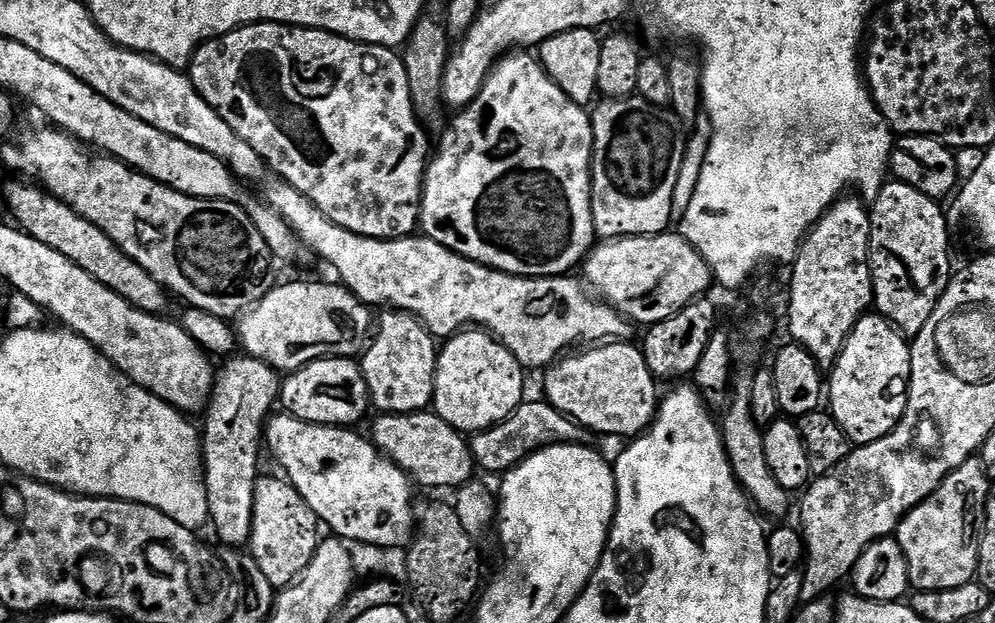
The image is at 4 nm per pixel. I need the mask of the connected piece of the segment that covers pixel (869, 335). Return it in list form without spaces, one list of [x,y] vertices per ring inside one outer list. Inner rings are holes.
[[[866,314],[853,326],[826,380],[826,404],[846,438],[856,446],[878,442],[900,425],[912,369],[909,341],[885,316]]]

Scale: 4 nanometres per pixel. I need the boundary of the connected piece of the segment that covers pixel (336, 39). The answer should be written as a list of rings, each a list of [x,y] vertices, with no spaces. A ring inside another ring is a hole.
[[[265,22],[247,24],[201,44],[192,55],[190,79],[198,94],[202,94],[202,98],[220,115],[226,126],[230,126],[230,130],[234,130],[234,134],[242,138],[242,142],[251,146],[262,157],[265,165],[280,175],[277,177],[283,183],[294,186],[294,190],[310,198],[310,202],[314,202],[314,206],[318,206],[318,210],[322,210],[322,214],[326,214],[330,222],[359,236],[375,240],[397,240],[403,236],[413,235],[420,228],[420,202],[424,199],[424,178],[430,163],[429,133],[417,116],[416,107],[412,105],[410,78],[406,78],[404,58],[399,51],[383,48],[380,44],[363,44],[321,28],[302,28]]]

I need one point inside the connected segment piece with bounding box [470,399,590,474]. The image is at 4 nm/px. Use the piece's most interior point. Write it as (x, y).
(535, 424)

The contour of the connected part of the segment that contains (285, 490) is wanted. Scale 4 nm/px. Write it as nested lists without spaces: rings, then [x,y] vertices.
[[[264,474],[256,481],[248,550],[272,588],[283,590],[295,583],[313,560],[320,541],[318,530],[321,531],[322,525],[296,487],[277,476]]]

